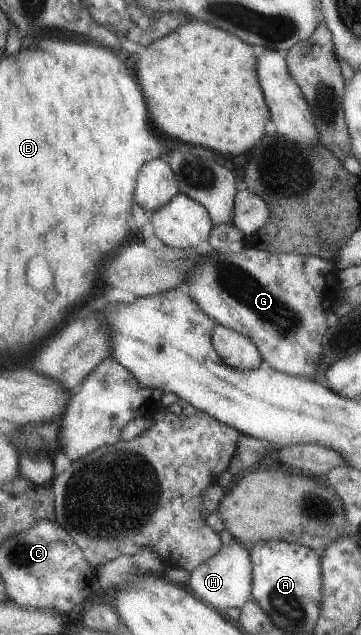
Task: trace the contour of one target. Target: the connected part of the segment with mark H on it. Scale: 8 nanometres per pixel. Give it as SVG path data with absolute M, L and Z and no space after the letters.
M232 541L223 544L211 557L202 561L188 573L187 587L203 603L208 603L221 613L225 608L240 608L250 599L250 559L246 547Z

